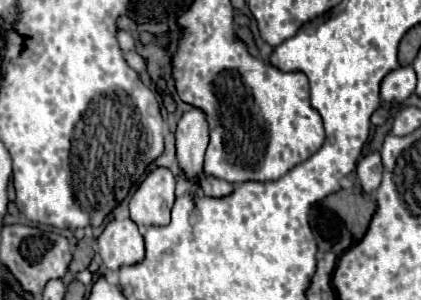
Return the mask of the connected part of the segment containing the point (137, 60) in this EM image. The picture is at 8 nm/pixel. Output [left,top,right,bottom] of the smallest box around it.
[125,52,147,73]

